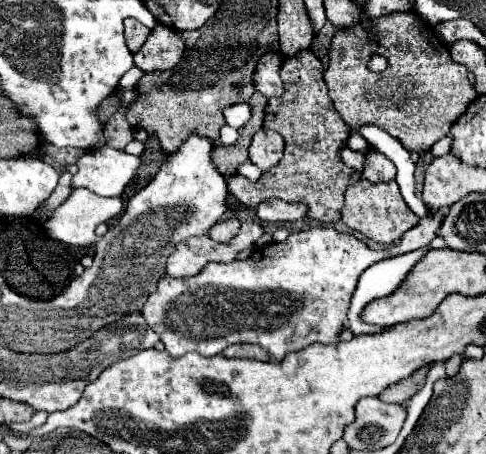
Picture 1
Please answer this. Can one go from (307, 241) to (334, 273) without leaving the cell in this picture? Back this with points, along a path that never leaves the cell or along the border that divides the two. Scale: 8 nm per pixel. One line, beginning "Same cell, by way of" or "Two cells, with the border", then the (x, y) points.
Same cell, by way of (321, 255)

